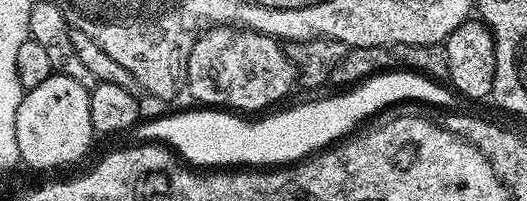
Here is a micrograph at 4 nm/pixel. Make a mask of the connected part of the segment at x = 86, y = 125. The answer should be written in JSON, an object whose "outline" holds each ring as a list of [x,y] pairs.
{"outline":[[[52,75],[40,86],[29,89],[23,95],[20,106],[16,110],[16,142],[21,163],[30,168],[58,168],[61,164],[70,164],[78,160],[90,148],[90,139],[96,133],[92,126],[90,113],[90,94],[80,82],[72,82],[67,76]]]}

